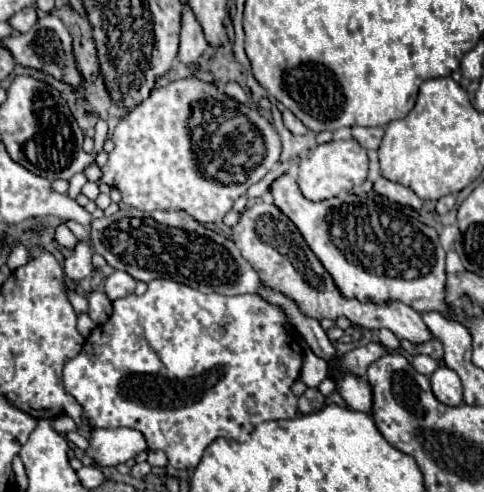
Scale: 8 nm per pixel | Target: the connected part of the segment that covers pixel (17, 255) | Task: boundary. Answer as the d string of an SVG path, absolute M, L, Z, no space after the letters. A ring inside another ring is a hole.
M17 244L17 246L13 248L9 260L7 260L7 266L9 266L11 270L17 270L17 268L21 268L21 266L25 266L25 264L29 262L29 256L31 256L29 250L27 250L23 244Z

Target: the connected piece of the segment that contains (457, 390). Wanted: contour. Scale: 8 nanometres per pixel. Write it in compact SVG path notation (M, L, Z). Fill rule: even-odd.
M441 366L433 376L431 376L431 388L437 400L441 400L447 406L459 406L463 402L463 386L459 376L447 368Z

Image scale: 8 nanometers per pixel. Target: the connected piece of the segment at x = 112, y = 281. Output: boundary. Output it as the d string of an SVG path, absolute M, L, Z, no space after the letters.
M113 270L113 274L107 276L107 280L105 280L105 294L109 296L109 300L117 300L117 298L133 294L135 284L137 284L137 280L133 276L129 276L127 272Z

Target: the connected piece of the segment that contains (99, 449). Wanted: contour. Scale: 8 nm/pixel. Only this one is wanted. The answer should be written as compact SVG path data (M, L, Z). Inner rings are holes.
M97 428L91 432L91 446L87 454L99 466L117 466L135 458L139 452L147 450L147 440L135 428L111 428L103 430Z

